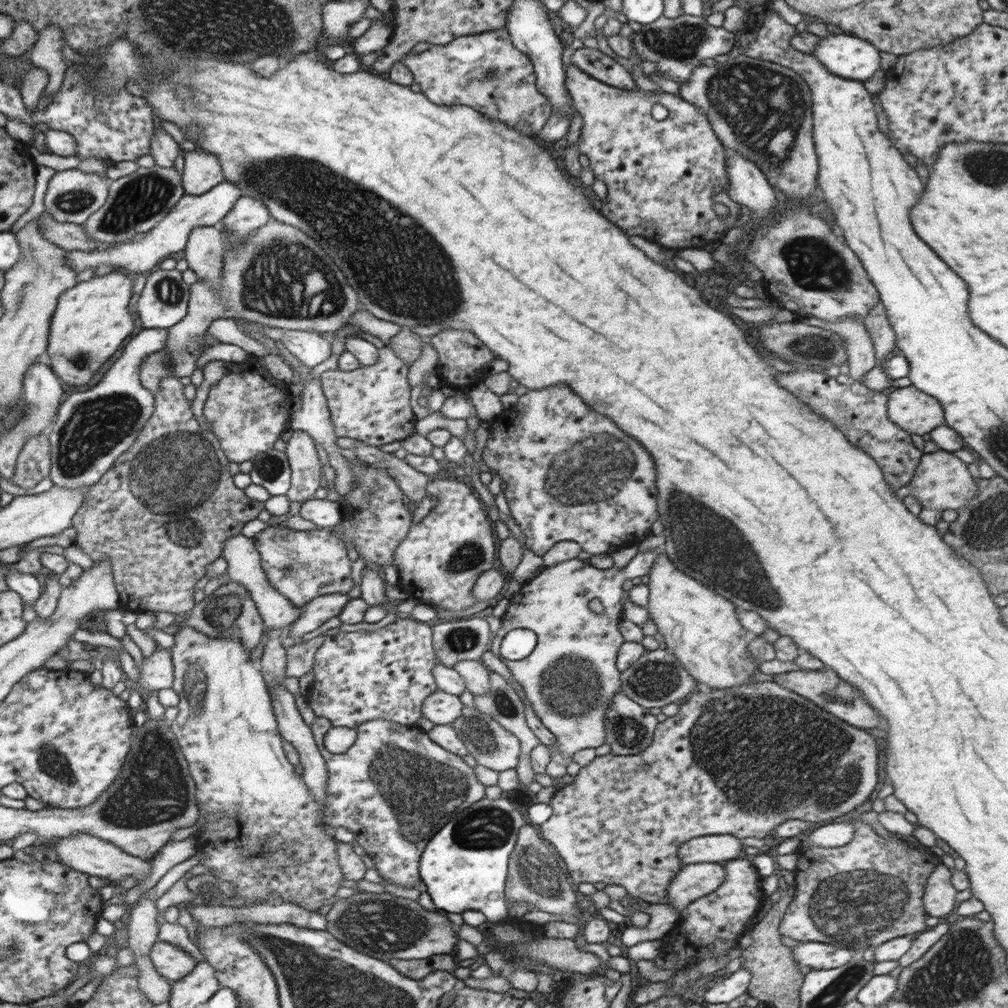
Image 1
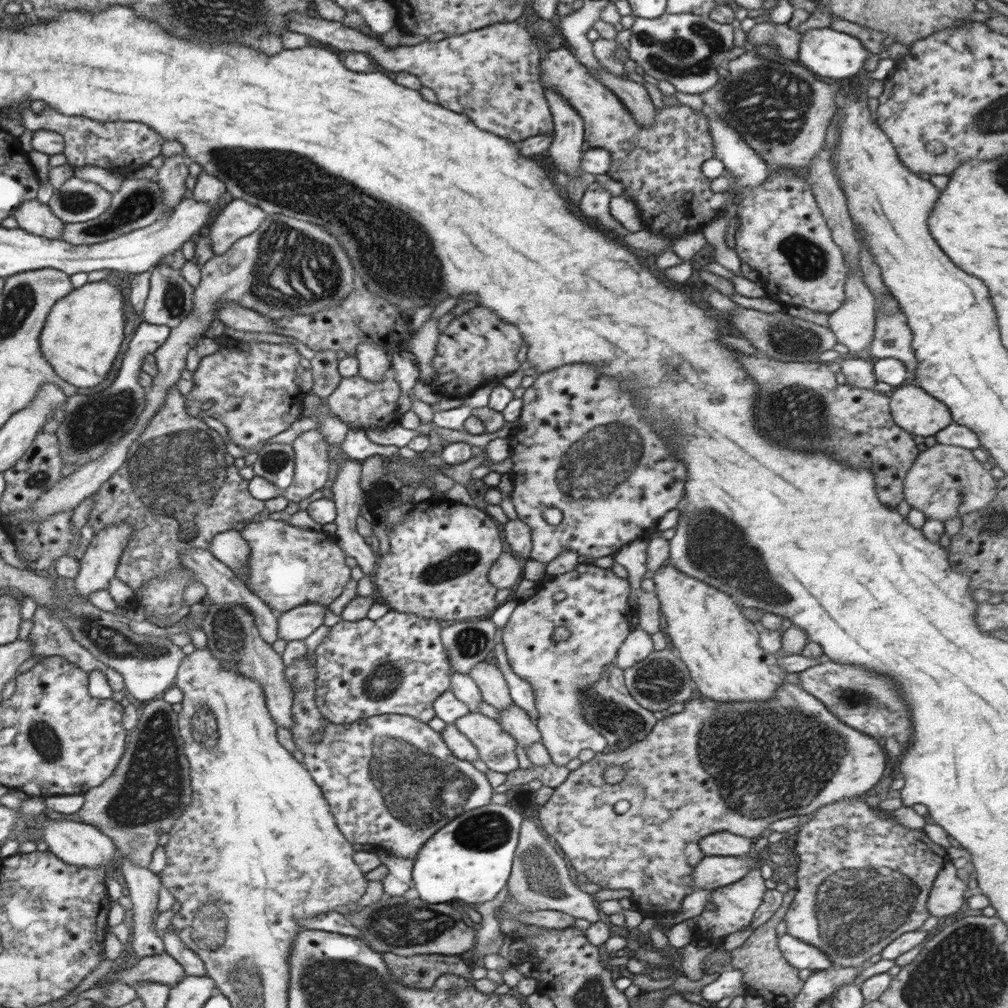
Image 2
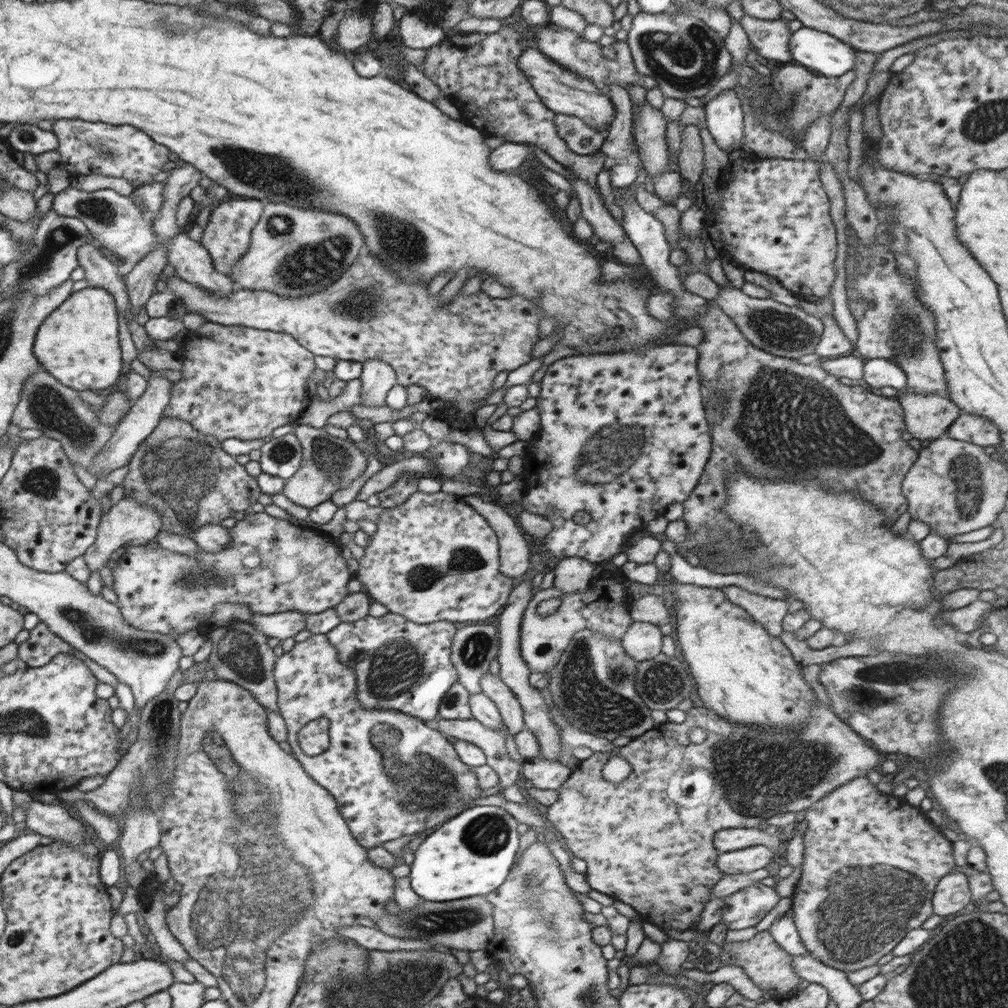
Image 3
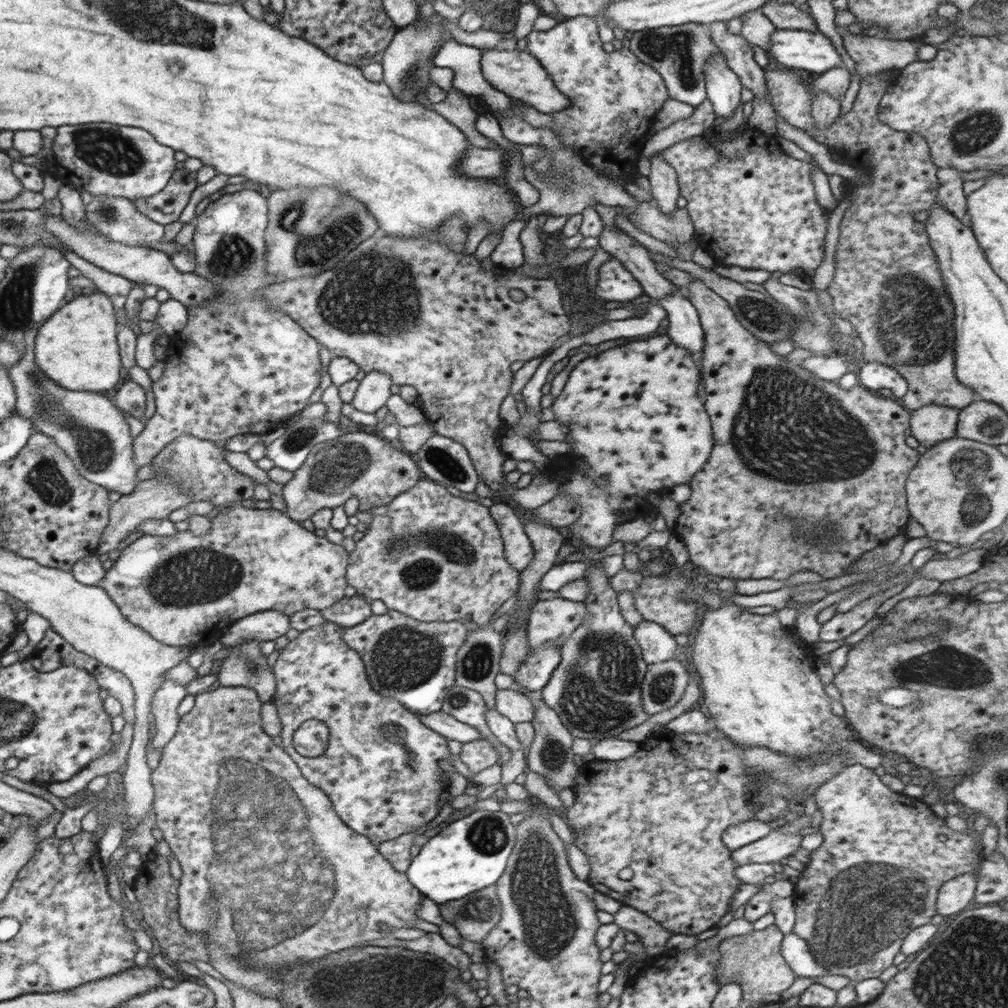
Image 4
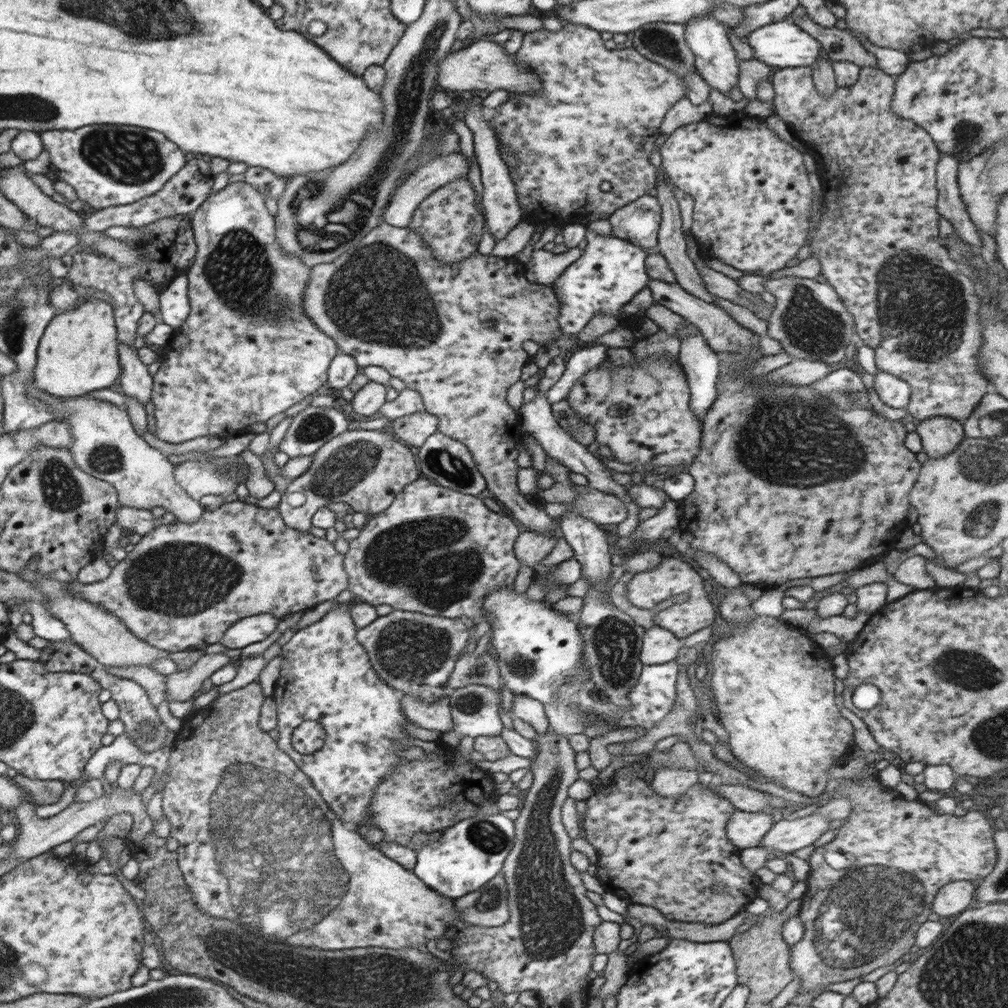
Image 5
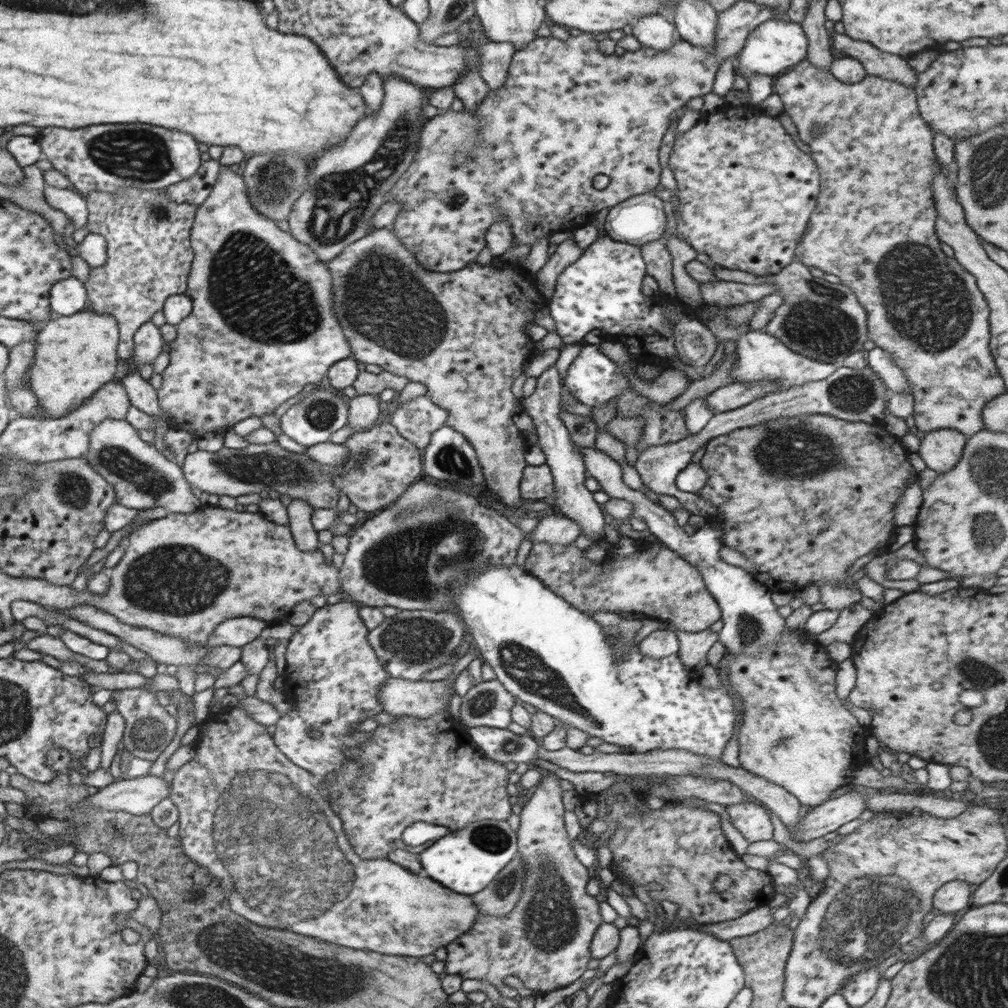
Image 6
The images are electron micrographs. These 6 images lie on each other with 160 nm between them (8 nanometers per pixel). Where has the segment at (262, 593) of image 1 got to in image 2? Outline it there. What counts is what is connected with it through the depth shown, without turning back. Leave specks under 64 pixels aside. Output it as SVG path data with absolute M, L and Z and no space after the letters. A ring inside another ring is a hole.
M232 529L220 532L212 539L208 550L226 566L229 566L241 580L245 578L251 548L242 538L240 531Z

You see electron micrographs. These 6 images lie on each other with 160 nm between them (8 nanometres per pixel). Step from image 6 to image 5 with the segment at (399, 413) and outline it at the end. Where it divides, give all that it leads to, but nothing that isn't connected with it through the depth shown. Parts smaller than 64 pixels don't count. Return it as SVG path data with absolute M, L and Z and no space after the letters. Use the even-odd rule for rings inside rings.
M420 411L410 416L396 418L389 426L389 430L397 438L413 449L422 446L424 441L437 431L438 417L428 412Z

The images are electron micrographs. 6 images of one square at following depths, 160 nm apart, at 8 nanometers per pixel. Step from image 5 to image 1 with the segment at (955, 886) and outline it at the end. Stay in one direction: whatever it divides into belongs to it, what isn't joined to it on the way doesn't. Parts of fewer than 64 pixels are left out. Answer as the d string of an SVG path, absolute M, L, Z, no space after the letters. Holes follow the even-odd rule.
M947 860L941 862L927 878L925 891L923 894L923 907L928 916L943 917L959 904L956 901L956 893L958 892L950 877L952 873L951 863Z

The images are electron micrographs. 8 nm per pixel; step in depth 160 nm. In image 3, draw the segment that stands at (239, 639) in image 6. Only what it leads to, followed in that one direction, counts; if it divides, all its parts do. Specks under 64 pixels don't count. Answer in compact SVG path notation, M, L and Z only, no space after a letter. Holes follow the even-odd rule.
M287 611L277 614L252 616L250 624L267 638L277 638L280 641L293 638L295 634L304 630L306 614L296 611Z

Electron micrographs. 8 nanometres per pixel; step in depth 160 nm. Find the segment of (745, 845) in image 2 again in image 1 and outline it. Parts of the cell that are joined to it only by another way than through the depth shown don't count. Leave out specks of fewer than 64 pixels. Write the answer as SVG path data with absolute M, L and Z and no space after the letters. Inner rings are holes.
M714 834L691 838L683 842L677 855L681 860L681 867L700 862L731 861L744 855L744 848L740 838L730 834Z

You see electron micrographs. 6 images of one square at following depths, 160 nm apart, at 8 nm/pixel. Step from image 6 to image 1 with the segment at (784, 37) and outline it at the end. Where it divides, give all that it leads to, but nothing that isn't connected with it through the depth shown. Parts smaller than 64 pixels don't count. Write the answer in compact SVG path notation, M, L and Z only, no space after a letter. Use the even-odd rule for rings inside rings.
M852 34L821 38L812 54L835 75L863 83L880 69L880 51Z

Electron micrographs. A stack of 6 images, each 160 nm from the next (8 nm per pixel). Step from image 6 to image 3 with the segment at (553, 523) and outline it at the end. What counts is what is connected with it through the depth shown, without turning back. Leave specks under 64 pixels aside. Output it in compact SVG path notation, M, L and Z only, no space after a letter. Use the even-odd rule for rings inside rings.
M474 495L464 497L494 529L499 540L499 570L510 578L518 578L531 568L532 544L528 544L512 512L503 504Z

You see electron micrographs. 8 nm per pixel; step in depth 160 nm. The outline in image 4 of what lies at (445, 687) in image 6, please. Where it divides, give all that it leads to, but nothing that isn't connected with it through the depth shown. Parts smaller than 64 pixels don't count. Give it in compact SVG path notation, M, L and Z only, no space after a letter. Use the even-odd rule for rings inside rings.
M438 711L432 714L420 715L419 719L434 732L444 738L458 740L463 745L474 740L482 740L485 736L475 727L456 720L450 714Z

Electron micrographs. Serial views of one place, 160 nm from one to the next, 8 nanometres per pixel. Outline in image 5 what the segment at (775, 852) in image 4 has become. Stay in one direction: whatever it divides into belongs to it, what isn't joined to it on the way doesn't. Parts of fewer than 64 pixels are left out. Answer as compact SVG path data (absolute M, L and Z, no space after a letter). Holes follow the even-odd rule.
M813 814L797 819L790 817L782 818L772 825L772 828L762 838L758 846L768 850L770 857L772 857L773 852L795 852L800 850L800 848L810 846L815 840L818 840L822 834L829 830L828 823L830 821L831 819L828 816Z

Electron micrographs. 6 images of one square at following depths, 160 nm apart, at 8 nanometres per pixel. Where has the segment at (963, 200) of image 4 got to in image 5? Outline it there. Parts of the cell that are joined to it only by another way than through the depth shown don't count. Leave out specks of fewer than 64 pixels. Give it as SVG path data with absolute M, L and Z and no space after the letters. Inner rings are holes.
M940 154L937 165L937 208L939 214L949 220L959 237L972 245L974 249L981 250L982 241L976 231L976 224L969 217L966 206L960 196L958 175L959 160L954 154Z

